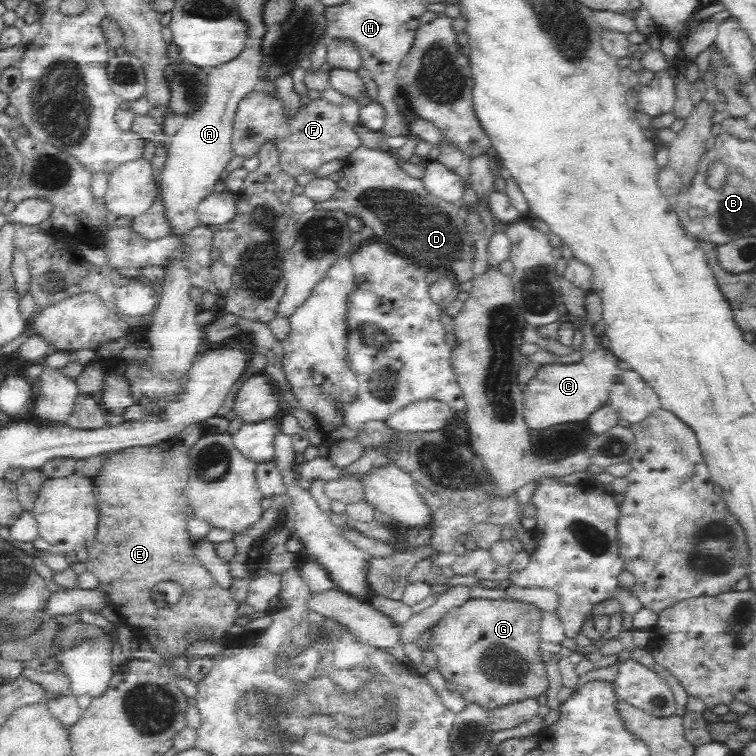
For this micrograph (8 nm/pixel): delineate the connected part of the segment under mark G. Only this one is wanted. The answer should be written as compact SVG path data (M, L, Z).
M472 598L449 611L430 629L430 638L425 643L436 655L436 669L446 681L455 684L464 700L489 711L526 698L537 698L546 692L549 684L545 662L539 655L541 610L524 601Z

